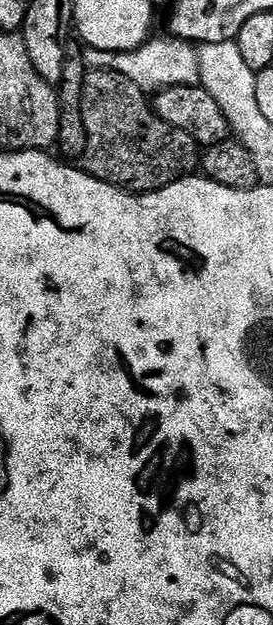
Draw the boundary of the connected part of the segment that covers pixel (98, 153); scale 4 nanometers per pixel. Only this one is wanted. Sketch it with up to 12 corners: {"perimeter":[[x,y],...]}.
{"perimeter":[[89,70],[83,169],[129,194],[190,177],[203,150],[146,91]]}

